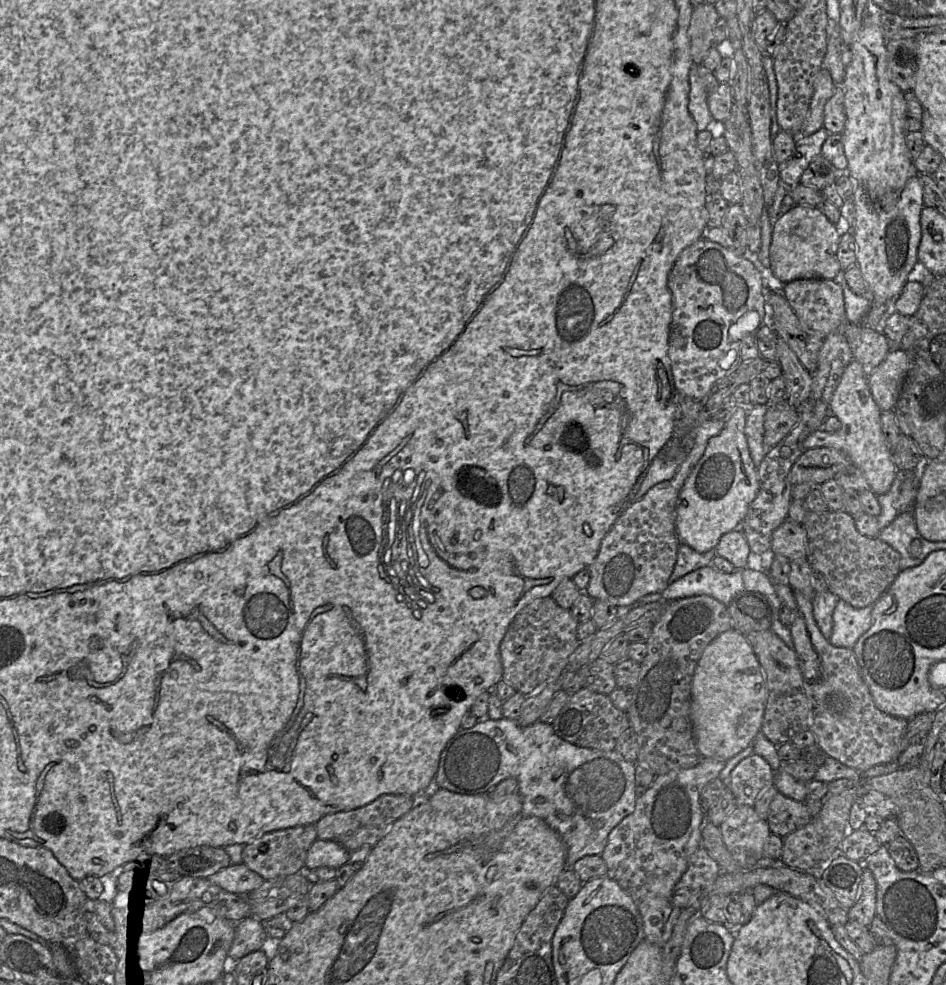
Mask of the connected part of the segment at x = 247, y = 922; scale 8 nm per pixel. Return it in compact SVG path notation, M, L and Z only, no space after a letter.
M253 916L235 923L235 937L229 950L231 964L253 951L260 950L266 937L264 923Z

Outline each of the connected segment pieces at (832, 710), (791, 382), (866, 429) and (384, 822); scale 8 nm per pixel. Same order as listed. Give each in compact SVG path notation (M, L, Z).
M775 583L775 591L792 611L790 631L803 686L809 701L809 725L815 742L826 756L859 772L881 764L896 764L901 739L909 719L879 710L864 682L851 648L832 645L821 633L813 616L812 600L789 584Z
M780 337L777 339L777 359L786 382L786 401L799 409L811 394L812 374L801 364L796 354Z
M852 360L845 368L841 380L837 385L830 401L830 412L841 423L838 431L813 434L806 442L804 450L816 447L831 447L843 451L851 463L861 470L865 476L869 489L876 495L887 493L899 471L892 460L890 450L885 442L881 430L881 410L875 403L869 385L868 375L861 364Z
M381 795L363 807L323 816L315 824L317 839L335 841L348 851L354 851L362 846L373 847L386 834L394 822L408 813L413 806L413 797L410 795Z

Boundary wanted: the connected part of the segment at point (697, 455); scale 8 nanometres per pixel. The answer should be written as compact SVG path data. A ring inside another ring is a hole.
M707 420L701 424L693 448L670 481L678 491L682 489L691 471L703 456L709 439L718 435L724 425L725 420Z

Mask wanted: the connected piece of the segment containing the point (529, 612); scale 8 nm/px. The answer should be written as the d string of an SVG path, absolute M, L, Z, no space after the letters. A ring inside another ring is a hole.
M550 596L531 602L512 619L501 641L502 679L525 696L535 693L546 683L560 679L570 655L579 645L576 635L578 624L570 610L560 607Z

